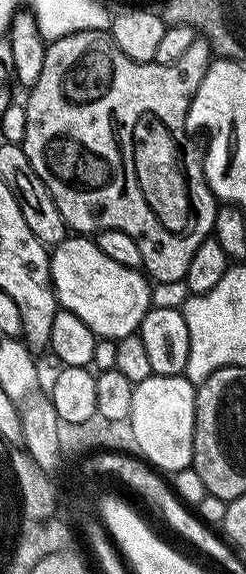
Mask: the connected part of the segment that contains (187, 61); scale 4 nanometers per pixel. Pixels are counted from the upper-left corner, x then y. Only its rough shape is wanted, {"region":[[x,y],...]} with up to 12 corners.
{"region":[[47,46],[20,146],[74,233],[181,284],[219,200],[186,125],[211,62]]}

